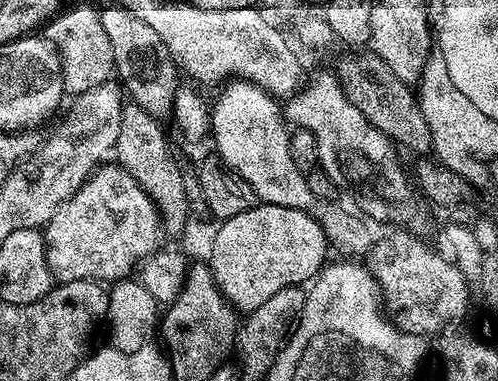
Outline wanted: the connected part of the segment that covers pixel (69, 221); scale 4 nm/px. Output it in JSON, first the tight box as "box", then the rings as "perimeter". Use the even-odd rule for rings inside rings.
{"box":[43,164,161,283],"perimeter":[[[113,164],[100,165],[96,171],[78,189],[71,194],[69,200],[63,201],[57,212],[53,214],[47,225],[43,228],[46,240],[46,258],[54,277],[58,283],[75,282],[77,279],[89,279],[91,281],[116,282],[130,277],[131,270],[134,270],[143,262],[146,256],[150,255],[160,243],[159,232],[161,234],[161,219],[159,209],[156,207],[152,198],[141,188],[140,184],[131,177],[127,169],[122,165]]]}

